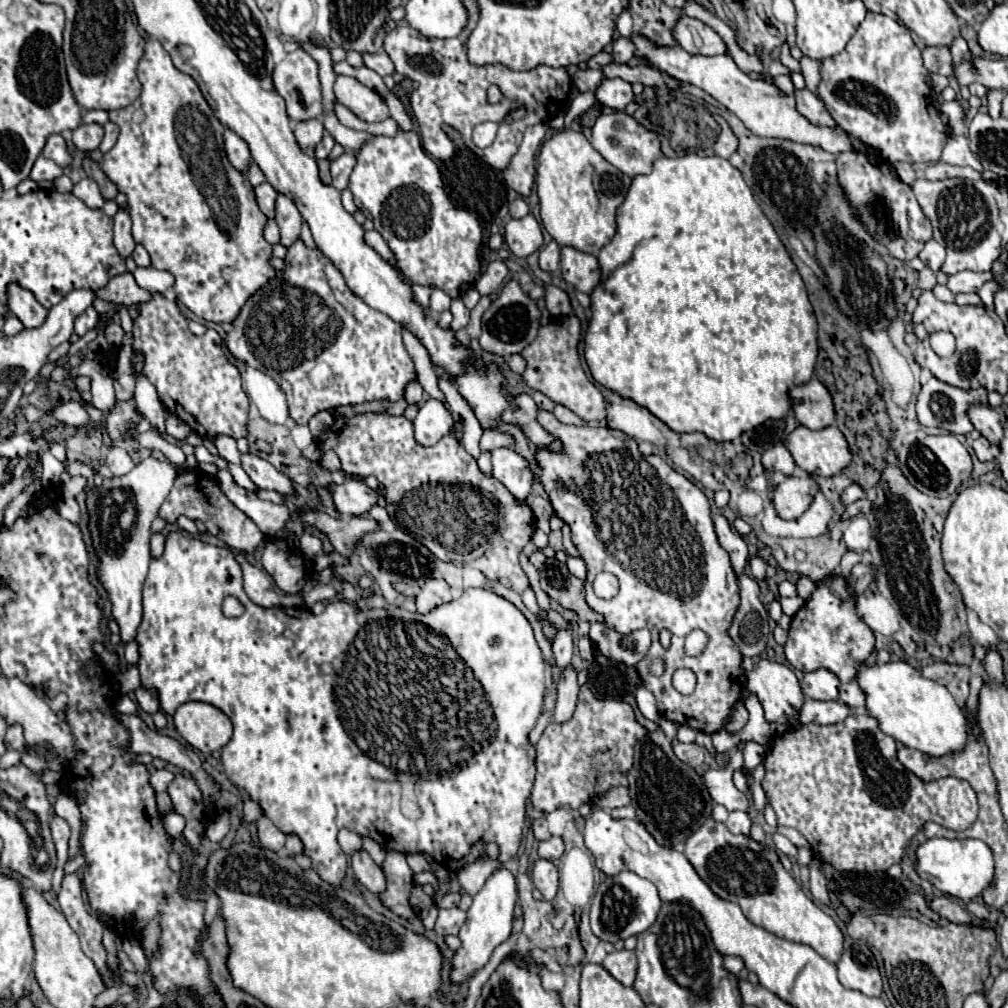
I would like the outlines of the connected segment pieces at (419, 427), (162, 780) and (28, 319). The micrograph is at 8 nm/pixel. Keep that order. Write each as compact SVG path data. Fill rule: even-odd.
M428 399L420 405L414 419L414 435L420 445L436 445L454 425L454 415L438 399Z
M158 769L152 773L150 779L156 779L156 783L150 781L150 785L154 787L156 793L160 793L160 791L164 791L164 789L168 787L168 783L174 779L174 774L167 769ZM154 775L156 775L156 777L154 777Z
M8 283L8 309L14 313L24 327L40 327L44 323L48 311L36 301L34 293L20 287L18 283Z

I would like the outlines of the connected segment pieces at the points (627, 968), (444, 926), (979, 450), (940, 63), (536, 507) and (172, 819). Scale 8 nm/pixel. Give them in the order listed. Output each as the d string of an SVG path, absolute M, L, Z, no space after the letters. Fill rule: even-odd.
M626 949L612 951L606 955L602 965L622 985L632 987L634 977L636 977L636 955L634 955L634 951L626 951Z
M452 907L452 909L440 909L438 911L438 919L436 919L436 935L438 937L446 937L446 935L458 935L460 927L464 925L464 919L466 919L466 913L458 907Z
M980 437L978 441L974 441L972 447L974 447L976 457L978 457L980 461L992 461L992 459L998 457L998 447L992 445L992 443L988 443L984 437Z
M924 47L922 59L924 59L924 67L930 73L938 73L938 75L944 75L944 77L952 75L950 47Z
M530 495L530 497L526 499L526 503L528 503L528 505L532 507L532 511L534 511L535 527L542 529L544 533L550 533L548 519L550 519L550 515L554 513L550 499L546 499L546 497L538 497L538 495Z
M170 811L168 815L164 815L162 821L164 821L164 829L168 831L170 837L182 837L182 829L184 829L184 823L186 823L182 815Z

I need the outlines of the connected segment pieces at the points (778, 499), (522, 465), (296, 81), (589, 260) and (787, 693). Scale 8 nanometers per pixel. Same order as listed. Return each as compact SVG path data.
M786 477L780 485L774 487L774 505L782 519L798 519L812 503L818 493L818 483L806 477Z
M494 449L492 451L492 475L508 487L516 499L526 499L532 491L534 473L528 461L514 449Z
M304 49L288 53L286 59L276 65L272 79L276 91L286 101L290 119L304 121L322 115L318 63Z
M564 247L560 265L562 265L562 275L566 283L574 285L574 289L586 295L590 295L594 287L600 283L598 259L590 253L582 253L574 247Z
M760 659L754 671L748 673L746 687L758 695L770 723L788 723L788 719L798 717L804 703L796 675L786 665L774 661Z

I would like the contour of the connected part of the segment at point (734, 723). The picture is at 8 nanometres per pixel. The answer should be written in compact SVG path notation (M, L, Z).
M739 701L732 710L732 717L726 722L724 729L729 733L740 731L748 722L749 714L743 704Z

